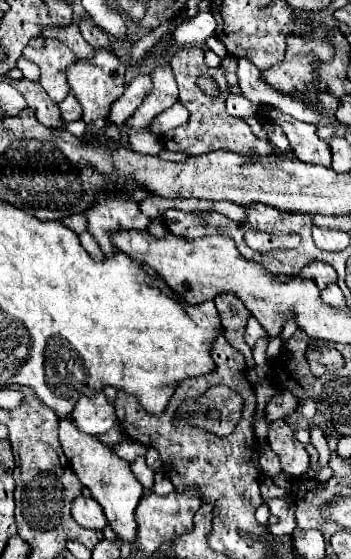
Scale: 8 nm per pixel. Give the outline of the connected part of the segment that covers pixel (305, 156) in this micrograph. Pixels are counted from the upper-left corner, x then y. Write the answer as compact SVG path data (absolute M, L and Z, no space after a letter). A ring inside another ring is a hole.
M260 107L260 111L262 109L266 109L268 117L284 129L284 133L286 133L286 137L290 141L290 147L292 147L294 155L300 161L330 167L330 161L332 161L330 159L330 147L328 147L326 141L322 141L316 135L316 127L314 125L296 121L294 117L286 115L286 113L280 113L274 107Z

